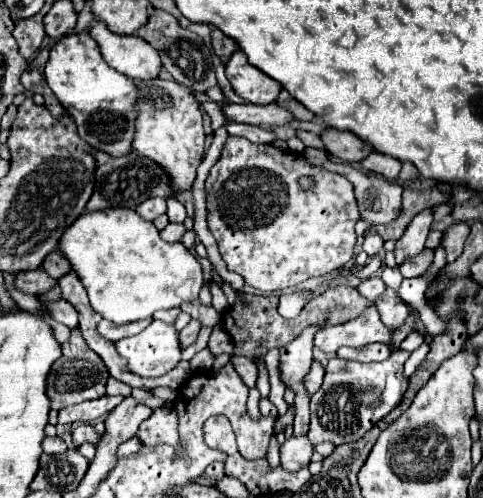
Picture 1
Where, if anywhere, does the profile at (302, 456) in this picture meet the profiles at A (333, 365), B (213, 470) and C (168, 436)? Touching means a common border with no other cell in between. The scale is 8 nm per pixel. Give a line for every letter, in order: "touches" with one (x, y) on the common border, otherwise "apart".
A: touches (310, 440)
B: apart
C: apart

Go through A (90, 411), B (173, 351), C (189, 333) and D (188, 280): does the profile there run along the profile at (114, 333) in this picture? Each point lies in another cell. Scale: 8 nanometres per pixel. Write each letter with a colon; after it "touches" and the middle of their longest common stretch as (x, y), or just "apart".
A: apart
B: touches (137, 333)
C: apart
D: touches (125, 323)

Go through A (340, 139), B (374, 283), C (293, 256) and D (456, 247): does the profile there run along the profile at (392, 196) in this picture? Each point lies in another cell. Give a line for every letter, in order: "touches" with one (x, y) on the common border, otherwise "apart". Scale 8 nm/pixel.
A: touches (339, 160)
B: apart
C: touches (338, 173)
D: apart

